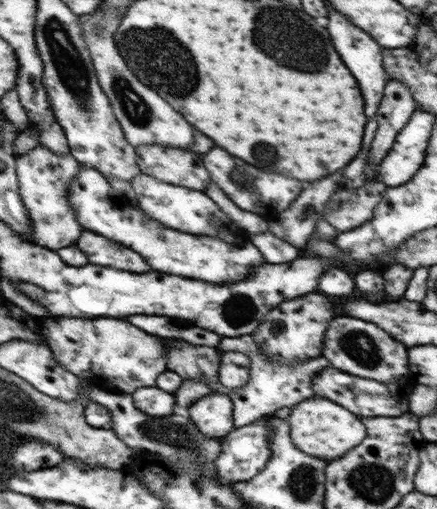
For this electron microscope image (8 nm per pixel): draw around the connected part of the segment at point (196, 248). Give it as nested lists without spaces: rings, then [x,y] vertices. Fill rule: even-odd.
[[[85,167],[77,174],[69,199],[76,208],[77,219],[83,229],[133,249],[147,261],[151,261],[151,267],[161,273],[179,275],[187,279],[201,279],[207,283],[233,283],[241,277],[247,277],[253,271],[253,267],[265,263],[257,247],[251,243],[237,247],[215,237],[189,235],[163,227],[159,221],[132,205],[100,171],[93,168]]]

